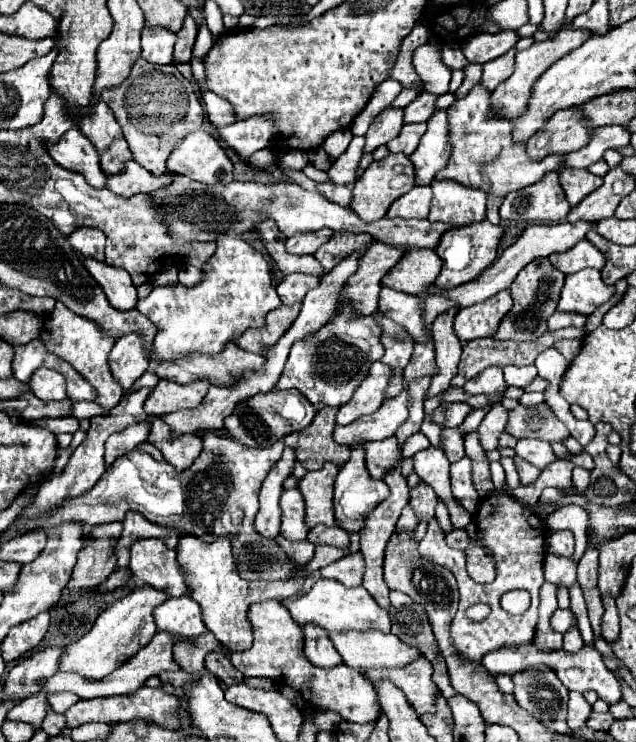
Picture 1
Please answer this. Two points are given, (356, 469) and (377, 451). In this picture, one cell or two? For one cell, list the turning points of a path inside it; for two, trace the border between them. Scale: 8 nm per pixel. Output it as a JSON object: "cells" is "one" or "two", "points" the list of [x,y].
{"cells":"two","points":[[363,443],[365,447],[366,470],[370,473],[370,476],[374,477],[376,480],[382,479]]}

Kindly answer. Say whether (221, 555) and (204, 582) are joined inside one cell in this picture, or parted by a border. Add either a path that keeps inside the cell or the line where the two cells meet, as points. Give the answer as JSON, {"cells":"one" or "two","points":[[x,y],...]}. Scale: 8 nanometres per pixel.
{"cells":"one","points":[[206,577]]}

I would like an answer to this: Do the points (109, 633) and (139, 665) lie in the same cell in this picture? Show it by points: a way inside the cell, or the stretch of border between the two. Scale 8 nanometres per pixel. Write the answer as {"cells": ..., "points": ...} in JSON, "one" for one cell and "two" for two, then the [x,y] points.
{"cells":"two","points":[[99,680],[103,680],[107,675],[110,675],[115,669],[124,664],[124,662],[133,658],[142,648],[145,648],[159,629]]}

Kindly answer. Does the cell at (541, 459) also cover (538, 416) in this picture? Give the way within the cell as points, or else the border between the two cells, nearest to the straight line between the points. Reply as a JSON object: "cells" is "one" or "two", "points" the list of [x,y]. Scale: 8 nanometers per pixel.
{"cells":"two","points":[[518,439],[535,438],[545,440],[546,442],[550,443]]}

